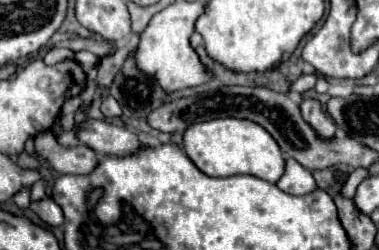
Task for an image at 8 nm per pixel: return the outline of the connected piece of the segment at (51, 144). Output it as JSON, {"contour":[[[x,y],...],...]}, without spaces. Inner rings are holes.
{"contour":[[[44,131],[36,135],[34,141],[34,153],[42,159],[48,161],[48,165],[56,173],[72,173],[72,175],[86,175],[90,173],[98,157],[96,153],[86,147],[86,145],[76,145],[76,147],[64,147],[54,139],[52,131]]]}

